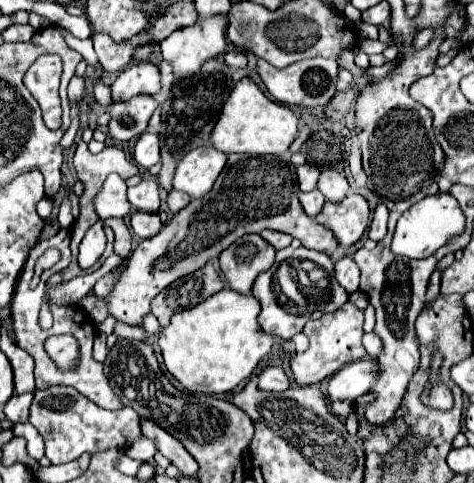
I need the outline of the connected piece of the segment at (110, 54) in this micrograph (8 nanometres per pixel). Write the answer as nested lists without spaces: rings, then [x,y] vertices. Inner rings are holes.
[[[95,33],[91,37],[94,51],[104,67],[104,71],[124,71],[132,61],[132,49],[136,45],[144,45],[144,37],[136,37],[136,41],[128,41],[124,45],[111,41],[109,35]]]

